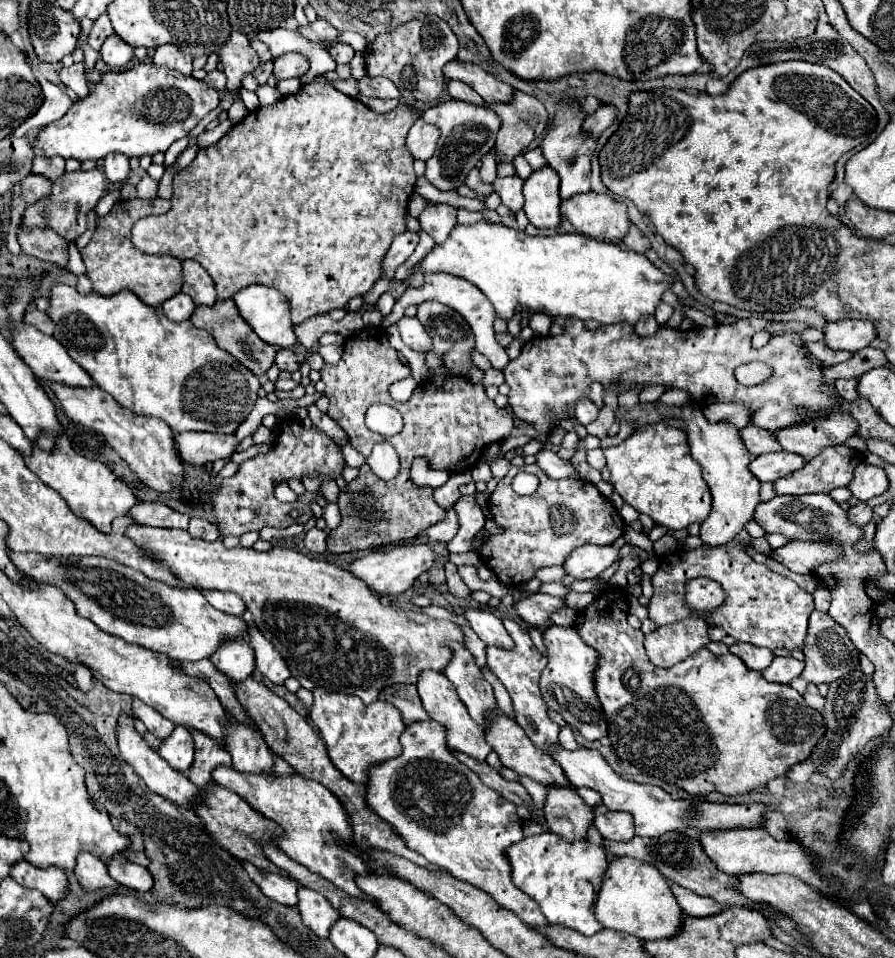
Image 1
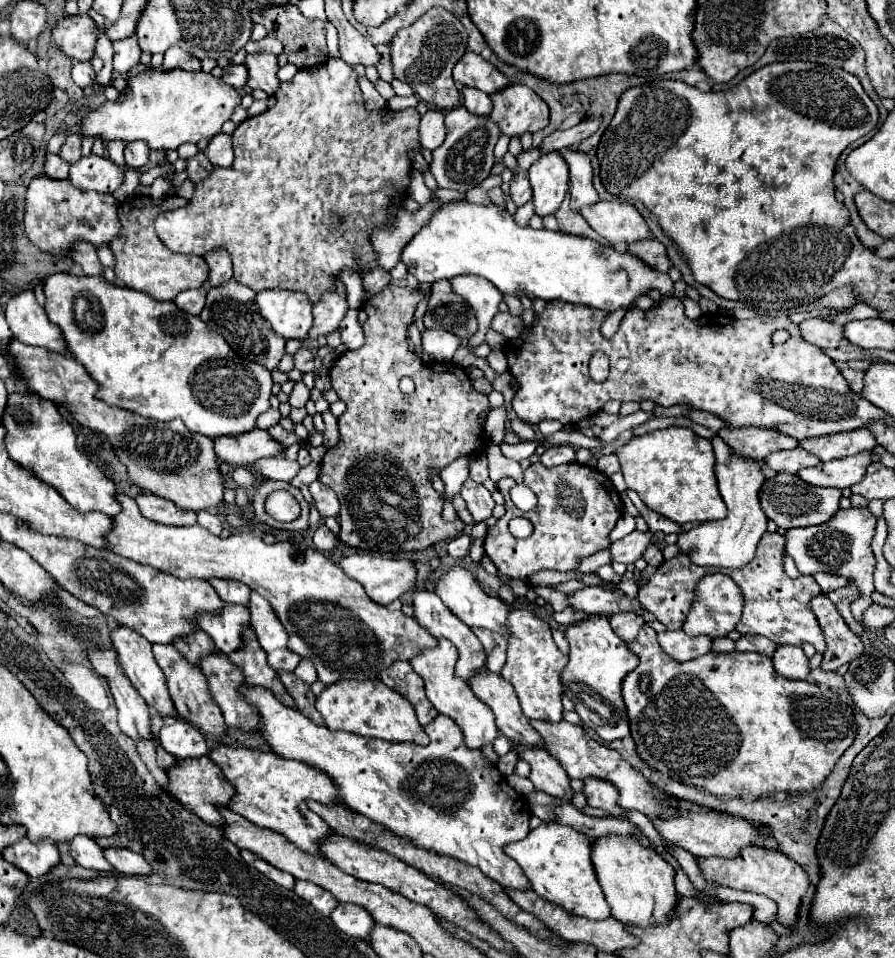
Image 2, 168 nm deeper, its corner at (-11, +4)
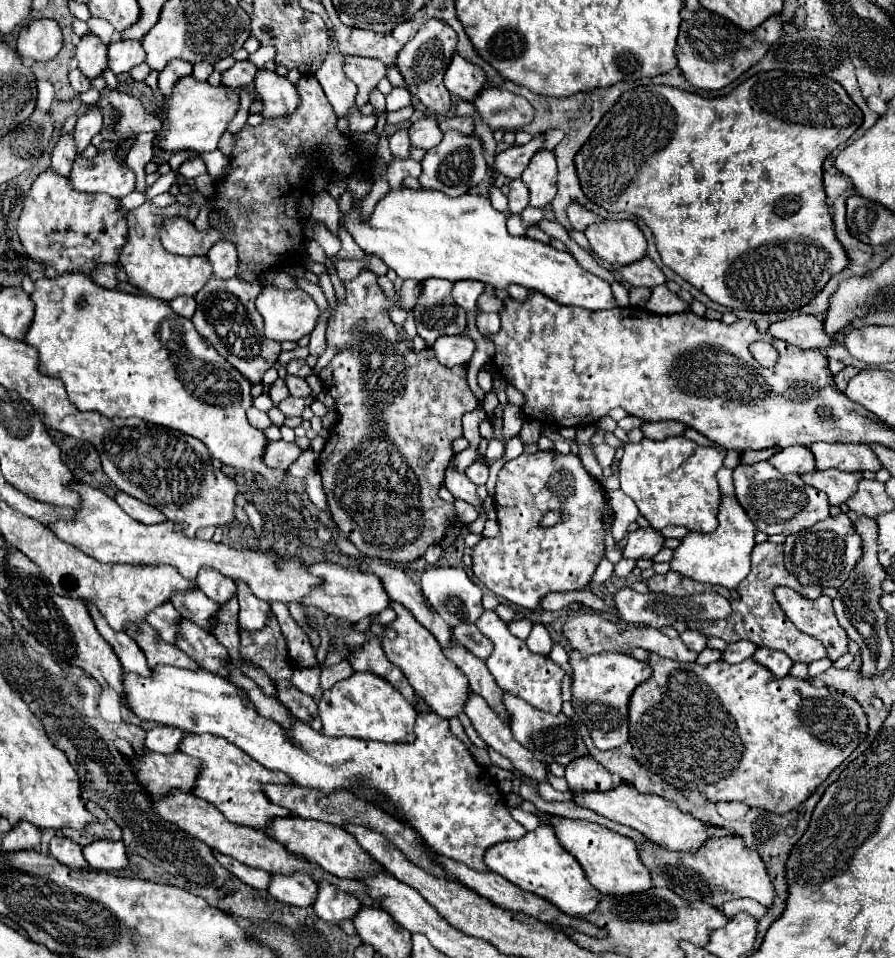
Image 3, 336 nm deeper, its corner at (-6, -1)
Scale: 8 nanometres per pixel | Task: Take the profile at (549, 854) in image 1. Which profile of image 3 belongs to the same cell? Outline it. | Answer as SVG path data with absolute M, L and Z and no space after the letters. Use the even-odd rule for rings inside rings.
M541 824L537 830L527 832L517 842L501 842L491 846L485 852L485 862L493 872L501 874L515 886L533 892L537 896L543 896L545 900L555 904L561 912L575 918L591 914L601 900L601 894L587 882L585 872L581 870L575 856L571 856L559 844L555 830L547 824Z

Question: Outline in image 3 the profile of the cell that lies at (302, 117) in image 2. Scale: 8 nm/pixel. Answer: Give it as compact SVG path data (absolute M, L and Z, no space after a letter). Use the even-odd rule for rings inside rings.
M301 76L295 88L299 92L299 108L293 114L265 118L259 126L245 126L233 134L235 146L229 164L223 176L215 178L215 196L205 198L211 214L225 218L231 236L225 236L215 226L201 232L187 218L167 218L159 230L161 244L167 252L203 256L215 242L229 240L239 254L237 278L261 286L265 270L301 266L303 262L305 212L301 210L301 198L311 194L311 176L315 172L325 172L329 178L371 178L373 154L365 154L337 128L337 114L319 80L315 76Z

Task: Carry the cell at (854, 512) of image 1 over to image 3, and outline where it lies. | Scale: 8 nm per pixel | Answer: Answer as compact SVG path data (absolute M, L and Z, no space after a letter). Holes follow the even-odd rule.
M847 514L829 516L827 520L821 520L803 532L791 534L785 540L785 566L801 584L841 588L861 558L863 540L855 532Z

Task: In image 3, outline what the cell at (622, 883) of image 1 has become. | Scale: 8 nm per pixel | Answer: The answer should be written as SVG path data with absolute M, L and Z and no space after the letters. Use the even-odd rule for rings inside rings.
M553 816L549 822L559 842L567 852L571 852L581 868L585 870L585 876L591 886L595 886L605 896L623 896L623 894L639 894L647 888L653 888L653 880L649 876L647 866L639 860L637 846L631 838L625 838L605 826L585 822L585 820L569 820L561 816Z

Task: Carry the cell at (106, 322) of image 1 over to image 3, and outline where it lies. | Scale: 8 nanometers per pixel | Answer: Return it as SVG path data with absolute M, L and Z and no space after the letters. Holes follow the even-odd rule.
M79 272L37 280L31 300L35 302L35 316L25 342L39 350L41 372L63 380L69 400L79 410L95 410L109 418L137 416L151 424L185 432L201 440L209 448L209 454L223 464L261 474L273 490L279 488L285 470L273 470L263 464L261 456L267 438L245 416L247 408L253 406L251 384L199 336L191 320L171 312L163 300L101 288L87 274Z

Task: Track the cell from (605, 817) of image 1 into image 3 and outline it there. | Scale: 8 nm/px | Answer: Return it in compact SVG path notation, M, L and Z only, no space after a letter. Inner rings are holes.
M591 756L567 764L565 780L571 792L609 792L613 788L609 770Z

